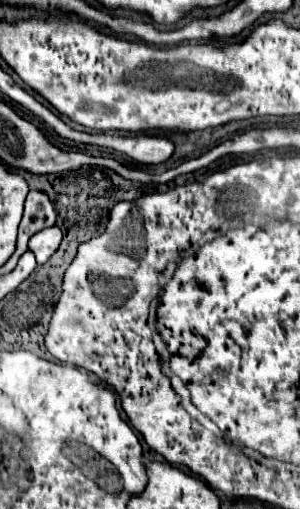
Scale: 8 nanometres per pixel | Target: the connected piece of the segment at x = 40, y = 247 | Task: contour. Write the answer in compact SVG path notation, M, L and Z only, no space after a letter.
M54 225L54 227L48 227L48 229L40 231L40 233L36 233L30 239L28 249L34 253L38 265L44 265L52 257L52 253L58 249L60 241L62 241L62 231Z

